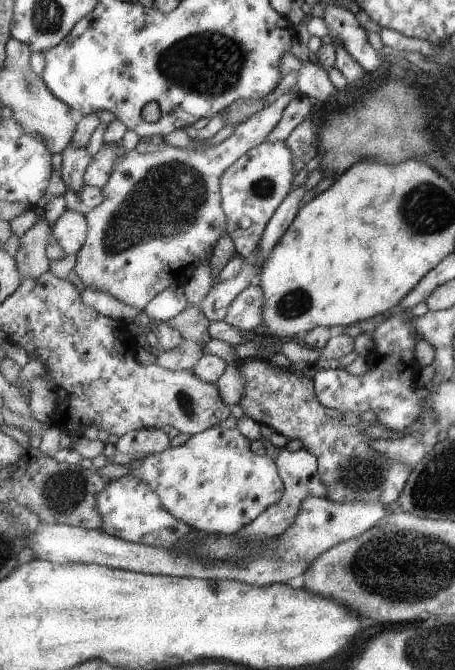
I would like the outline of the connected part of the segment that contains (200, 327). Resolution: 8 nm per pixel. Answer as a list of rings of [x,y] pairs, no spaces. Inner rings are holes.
[[[186,306],[180,314],[166,321],[166,324],[180,332],[184,339],[193,342],[204,342],[206,344],[212,339],[208,332],[210,321],[196,306]]]

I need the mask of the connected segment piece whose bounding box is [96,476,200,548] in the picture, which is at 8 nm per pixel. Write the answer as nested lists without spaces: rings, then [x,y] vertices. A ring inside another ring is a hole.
[[[124,476],[110,481],[110,484],[98,496],[96,508],[103,520],[103,524],[98,530],[129,542],[168,548],[174,544],[192,544],[200,536],[199,531],[177,520],[162,505],[157,493],[150,489],[148,484],[144,484],[140,478]]]

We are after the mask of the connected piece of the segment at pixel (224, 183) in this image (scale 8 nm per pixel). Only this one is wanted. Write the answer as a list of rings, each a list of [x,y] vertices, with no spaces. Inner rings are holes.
[[[265,141],[258,147],[250,148],[246,155],[238,158],[237,163],[226,168],[221,177],[222,205],[228,218],[226,235],[234,242],[238,256],[244,258],[256,250],[266,224],[290,193],[296,175],[292,160],[292,150],[286,141]]]

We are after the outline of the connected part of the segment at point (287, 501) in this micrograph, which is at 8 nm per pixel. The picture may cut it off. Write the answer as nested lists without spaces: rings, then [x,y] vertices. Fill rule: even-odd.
[[[306,446],[296,450],[296,452],[290,452],[284,447],[275,459],[277,464],[277,472],[280,474],[285,486],[285,493],[278,503],[275,503],[273,507],[266,508],[265,512],[262,512],[258,519],[250,522],[246,527],[243,527],[241,531],[236,533],[236,537],[240,540],[258,540],[258,542],[264,542],[268,538],[278,537],[282,532],[286,531],[288,526],[294,524],[294,518],[296,514],[300,512],[302,502],[310,496],[318,496],[318,498],[326,498],[328,494],[328,488],[324,484],[324,480],[320,480],[320,474],[318,474],[318,458],[306,450]]]

